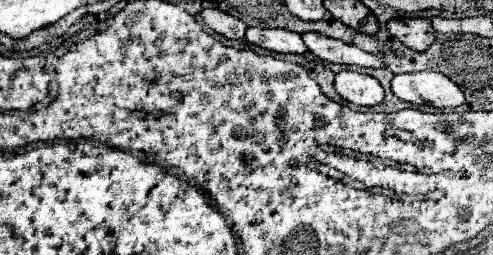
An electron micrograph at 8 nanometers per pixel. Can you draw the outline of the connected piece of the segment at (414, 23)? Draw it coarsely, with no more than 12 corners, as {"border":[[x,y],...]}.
{"border":[[430,18],[388,20],[388,32],[418,52],[436,38]]}

